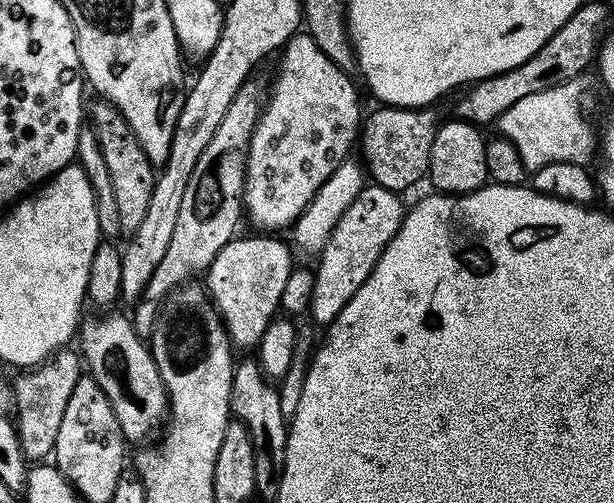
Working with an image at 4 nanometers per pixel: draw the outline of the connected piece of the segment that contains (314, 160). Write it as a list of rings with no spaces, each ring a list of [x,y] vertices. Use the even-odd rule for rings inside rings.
[[[298,31],[280,50],[281,66],[277,69],[277,78],[273,81],[273,90],[268,90],[267,100],[264,102],[260,117],[257,118],[253,133],[249,136],[249,152],[245,155],[245,196],[243,198],[243,209],[249,217],[258,225],[261,231],[281,231],[286,227],[292,226],[297,218],[304,213],[315,199],[317,192],[323,187],[323,183],[327,183],[329,176],[335,172],[340,165],[345,164],[349,153],[359,141],[359,134],[362,130],[363,112],[361,113],[361,101],[357,98],[357,89],[353,86],[353,81],[349,78],[350,74],[346,70],[340,69],[335,63],[331,63],[331,59],[327,59],[327,55],[323,55],[323,51],[319,51],[319,43],[315,43],[315,39],[311,39],[308,32]]]

